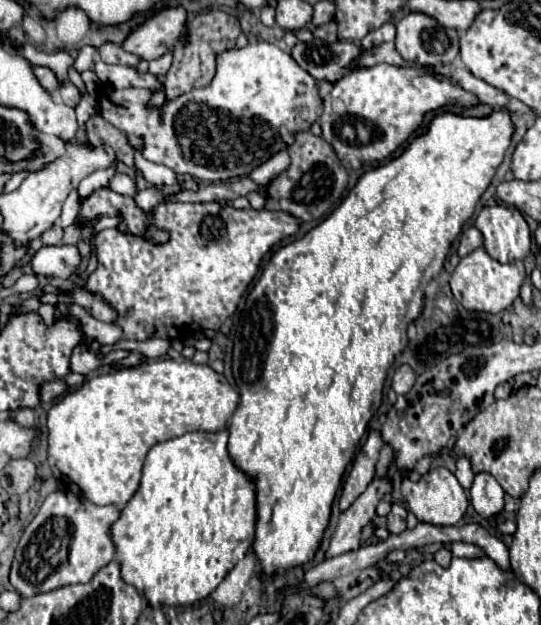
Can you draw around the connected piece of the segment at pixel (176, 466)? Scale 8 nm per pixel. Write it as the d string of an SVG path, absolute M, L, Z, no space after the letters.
M228 428L218 432L188 432L150 448L138 492L122 510L110 536L122 564L122 578L144 594L150 606L188 606L210 596L224 576L254 544L256 484L228 454Z

